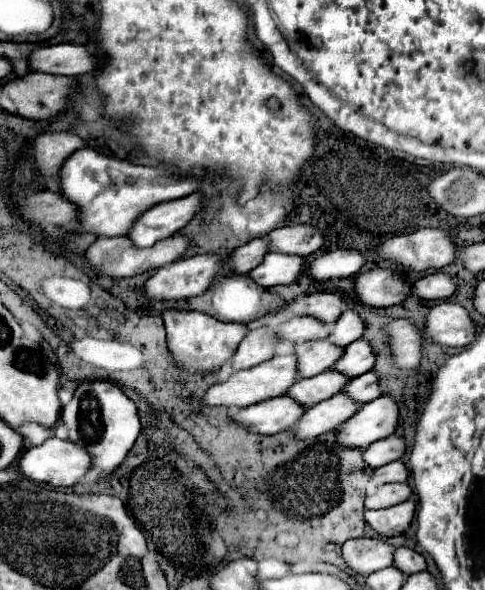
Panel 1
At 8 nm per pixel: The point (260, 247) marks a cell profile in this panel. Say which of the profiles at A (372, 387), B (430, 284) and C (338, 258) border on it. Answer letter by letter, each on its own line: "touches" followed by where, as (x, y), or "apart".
A: apart
B: apart
C: apart

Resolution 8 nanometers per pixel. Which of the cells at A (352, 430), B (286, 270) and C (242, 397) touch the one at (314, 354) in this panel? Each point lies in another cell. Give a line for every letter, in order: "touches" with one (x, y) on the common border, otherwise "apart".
A: apart
B: apart
C: touches (297, 370)

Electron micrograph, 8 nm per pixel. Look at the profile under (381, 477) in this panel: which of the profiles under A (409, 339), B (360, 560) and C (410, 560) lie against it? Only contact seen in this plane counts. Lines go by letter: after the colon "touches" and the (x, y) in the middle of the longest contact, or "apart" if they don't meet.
A: apart
B: apart
C: apart

